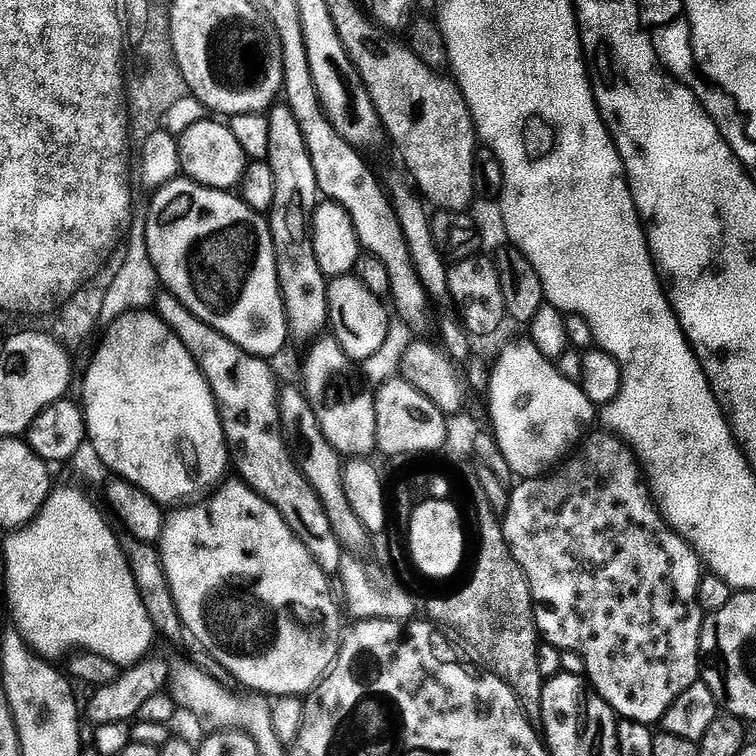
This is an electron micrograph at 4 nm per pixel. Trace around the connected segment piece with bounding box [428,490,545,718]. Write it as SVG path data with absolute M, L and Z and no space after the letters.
M486 490L470 492L470 500L474 508L481 514L484 524L483 560L480 561L477 568L470 572L468 585L461 592L456 592L453 596L446 597L445 600L430 601L428 612L438 623L453 628L500 675L499 679L516 691L525 712L536 718L540 715L540 699L542 698L545 678L538 670L538 650L542 643L542 637L536 630L536 609L532 606L528 579L522 570L522 566L518 566L518 562L506 542L501 513L494 510Z

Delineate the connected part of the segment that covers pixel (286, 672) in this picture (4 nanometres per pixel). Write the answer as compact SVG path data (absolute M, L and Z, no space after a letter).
M229 482L223 483L219 490L215 493L217 494L216 498L209 502L208 508L188 508L192 506L184 506L179 510L181 512L176 512L167 517L167 520L164 523L164 537L158 542L158 551L160 554L160 561L164 564L164 577L168 579L168 585L170 590L174 594L174 602L178 606L178 614L182 618L184 625L188 627L195 635L198 637L198 642L202 642L202 646L206 646L206 650L210 655L217 660L220 665L232 675L233 681L238 685L245 684L248 688L253 688L256 692L265 692L266 695L272 696L271 698L279 697L307 697L315 688L320 687L321 682L324 680L324 677L331 672L332 667L336 664L336 660L340 657L340 647L344 643L344 633L346 631L346 623L344 624L344 616L340 613L340 604L336 601L336 596L332 593L332 584L330 581L329 573L323 572L318 566L318 562L310 554L310 550L306 550L304 543L299 540L294 534L294 530L290 530L290 526L286 522L286 518L282 518L282 514L278 514L278 510L270 502L266 502L261 498L260 495L255 492L252 488L248 487L247 484L243 482L235 482L236 484L228 484Z

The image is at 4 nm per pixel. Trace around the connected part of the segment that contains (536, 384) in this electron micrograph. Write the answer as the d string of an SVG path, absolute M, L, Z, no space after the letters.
M530 342L502 349L492 368L492 381L488 384L488 412L492 415L490 428L498 446L502 446L502 454L506 454L506 462L510 462L510 470L517 477L535 478L559 465L581 443L584 427L592 420L594 405L588 400L583 387L577 381L575 384L567 380L556 368L559 367Z

